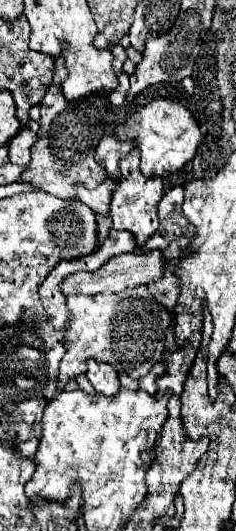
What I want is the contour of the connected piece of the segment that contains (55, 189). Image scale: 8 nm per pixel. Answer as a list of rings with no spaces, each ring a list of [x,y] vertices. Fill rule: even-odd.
[[[57,59],[53,85],[47,89],[43,97],[39,133],[35,147],[31,147],[31,163],[27,165],[19,181],[29,183],[55,197],[77,201],[75,185],[93,189],[107,179],[107,173],[95,161],[95,147],[103,137],[103,117],[107,117],[111,105],[107,103],[105,97],[99,95],[97,97],[91,95],[79,103],[67,103],[61,95],[61,81],[65,79],[65,75],[67,71],[63,67],[63,59]]]

